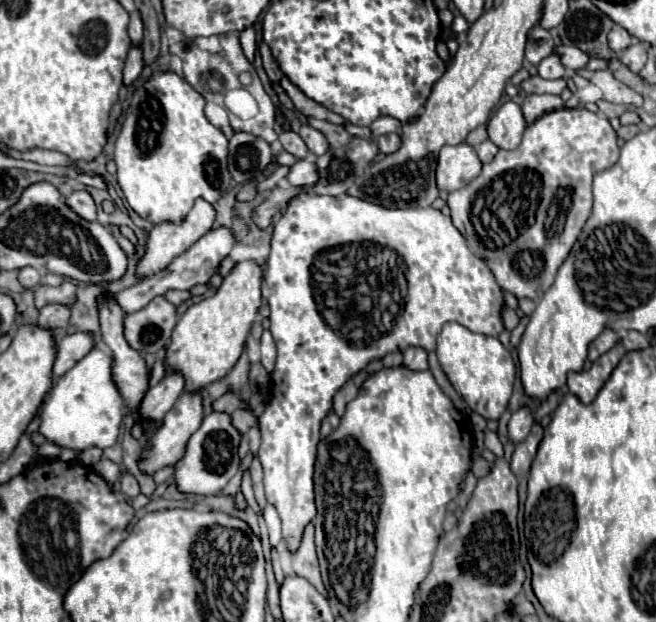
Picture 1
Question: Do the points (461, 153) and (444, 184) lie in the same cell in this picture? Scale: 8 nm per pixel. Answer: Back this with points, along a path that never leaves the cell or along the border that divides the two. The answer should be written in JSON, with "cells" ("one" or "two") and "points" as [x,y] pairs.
{"cells":"one","points":[[447,184]]}

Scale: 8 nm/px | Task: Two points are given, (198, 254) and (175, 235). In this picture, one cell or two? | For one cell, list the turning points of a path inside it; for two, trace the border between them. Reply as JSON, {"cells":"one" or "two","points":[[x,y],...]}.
{"cells":"two","points":[[140,279],[153,276],[156,272],[166,268],[176,256],[183,254],[190,246],[198,242],[202,236],[213,230],[214,227]]}

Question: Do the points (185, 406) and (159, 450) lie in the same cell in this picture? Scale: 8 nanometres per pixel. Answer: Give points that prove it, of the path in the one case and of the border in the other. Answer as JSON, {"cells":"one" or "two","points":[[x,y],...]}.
{"cells":"one","points":[[180,434]]}

